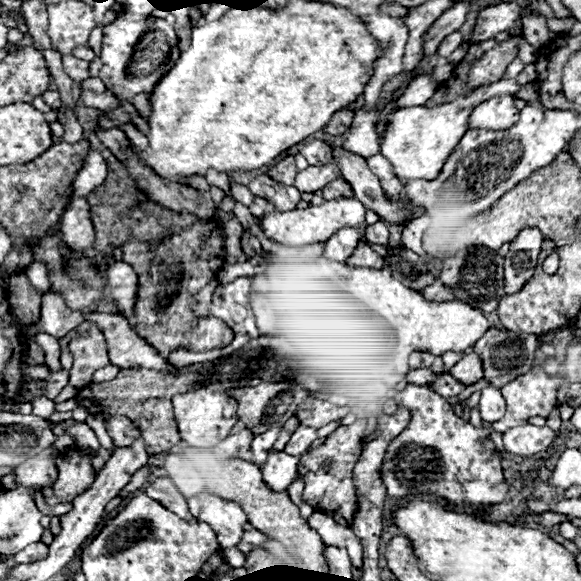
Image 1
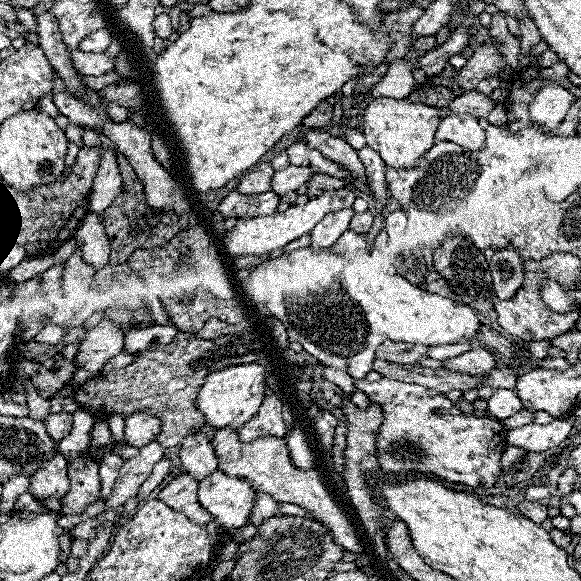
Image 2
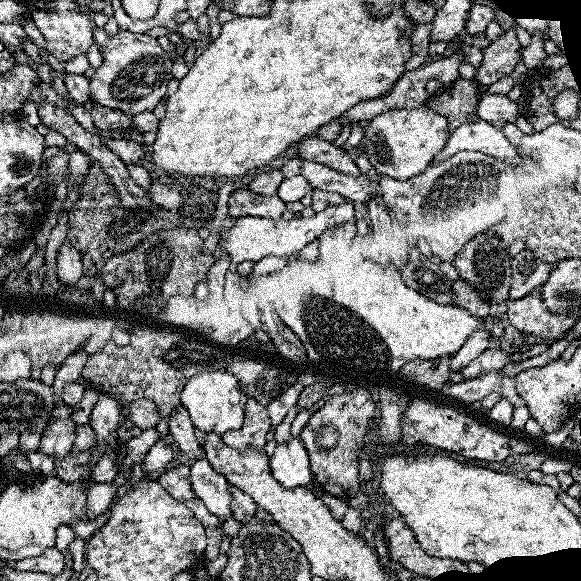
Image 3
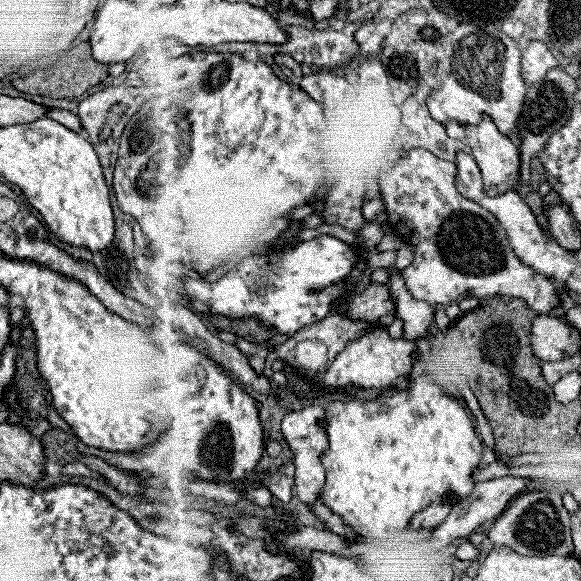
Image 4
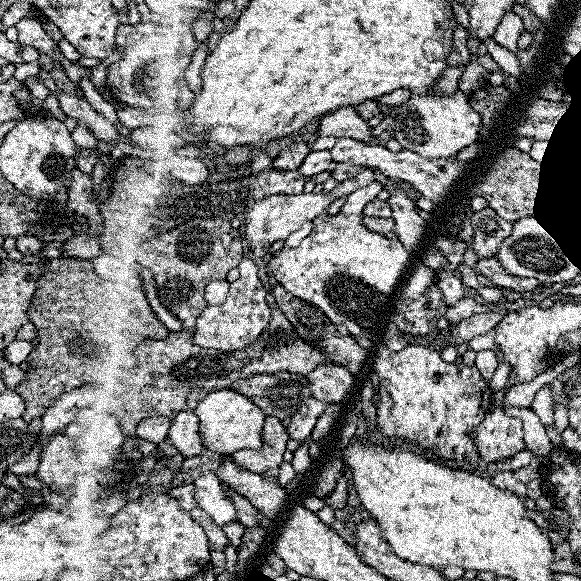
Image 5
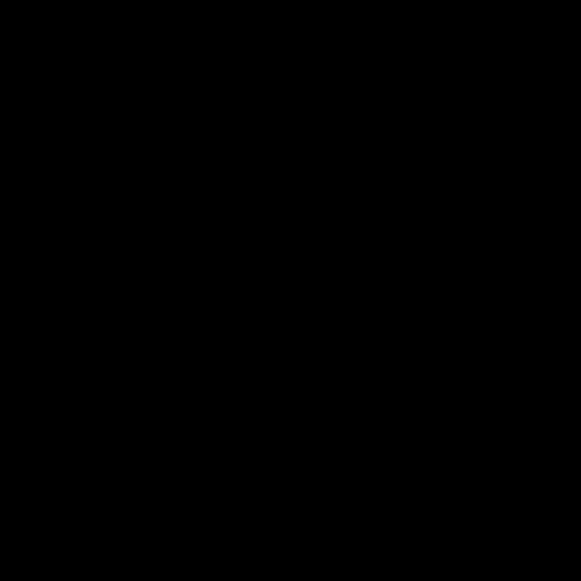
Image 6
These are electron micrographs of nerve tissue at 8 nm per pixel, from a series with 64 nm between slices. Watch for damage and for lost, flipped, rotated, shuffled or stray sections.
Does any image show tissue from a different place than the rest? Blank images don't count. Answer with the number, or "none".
4

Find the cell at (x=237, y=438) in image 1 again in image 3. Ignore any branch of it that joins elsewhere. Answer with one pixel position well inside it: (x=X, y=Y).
(x=256, y=428)

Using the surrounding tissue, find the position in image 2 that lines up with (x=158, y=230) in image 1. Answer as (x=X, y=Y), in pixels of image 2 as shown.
(x=165, y=243)

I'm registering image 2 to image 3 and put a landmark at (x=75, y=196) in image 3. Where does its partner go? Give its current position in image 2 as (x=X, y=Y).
(x=105, y=194)

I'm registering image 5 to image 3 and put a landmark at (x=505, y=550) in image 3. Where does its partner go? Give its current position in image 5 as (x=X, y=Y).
(x=478, y=560)

